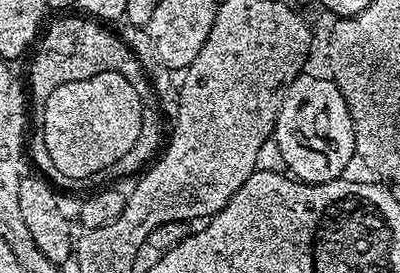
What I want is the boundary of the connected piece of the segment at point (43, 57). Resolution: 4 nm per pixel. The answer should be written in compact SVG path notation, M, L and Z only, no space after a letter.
M73 16L58 17L61 18L58 22L51 23L52 21L50 21L44 27L43 33L32 51L34 54L33 63L29 66L29 82L27 78L28 97L31 99L32 105L34 102L34 107L40 108L45 105L47 96L51 96L51 92L55 92L55 88L59 88L59 84L87 80L87 76L95 76L99 72L119 72L119 76L126 78L131 84L131 88L135 88L135 92L139 96L143 124L141 125L139 148L127 152L127 156L115 160L111 170L121 178L130 177L129 179L132 179L134 175L144 171L158 157L159 151L166 141L167 126L163 121L160 100L136 55L117 32L110 29L108 25L88 16L69 17Z

